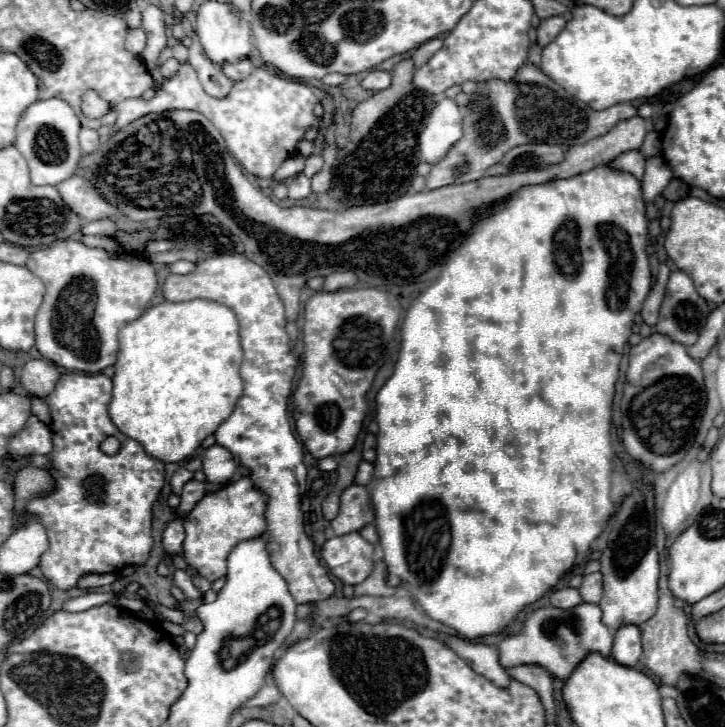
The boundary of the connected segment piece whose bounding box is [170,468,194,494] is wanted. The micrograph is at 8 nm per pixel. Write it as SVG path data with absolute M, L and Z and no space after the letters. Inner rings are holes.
M180 468L174 476L172 476L172 480L170 480L170 484L172 484L172 492L174 494L182 494L182 488L184 488L184 484L188 482L188 480L192 480L192 472L190 470L186 470L186 468Z

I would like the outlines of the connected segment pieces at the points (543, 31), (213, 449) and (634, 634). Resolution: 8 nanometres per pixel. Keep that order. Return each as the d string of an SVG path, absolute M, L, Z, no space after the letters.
M552 16L552 18L546 18L540 22L538 26L538 44L540 46L546 46L554 40L554 36L558 36L558 32L564 28L566 20L562 16Z
M220 444L210 446L204 452L202 462L204 462L206 480L212 482L212 484L226 484L234 476L234 472L236 472L234 456Z
M628 624L614 632L612 658L624 666L636 666L642 658L642 636L638 626Z

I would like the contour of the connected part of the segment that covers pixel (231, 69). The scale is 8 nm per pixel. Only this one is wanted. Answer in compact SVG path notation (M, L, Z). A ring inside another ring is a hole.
M242 58L242 60L234 62L234 64L224 64L224 66L222 66L224 74L226 74L230 80L244 80L246 76L250 76L252 68L254 68L254 66L252 66L252 62L250 62L248 58Z

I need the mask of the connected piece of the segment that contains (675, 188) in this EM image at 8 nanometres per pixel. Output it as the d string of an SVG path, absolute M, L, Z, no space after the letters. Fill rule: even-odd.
M672 180L672 182L668 184L668 188L666 188L662 194L664 194L666 200L678 202L678 200L682 200L682 198L688 196L688 184L682 182L682 180Z

